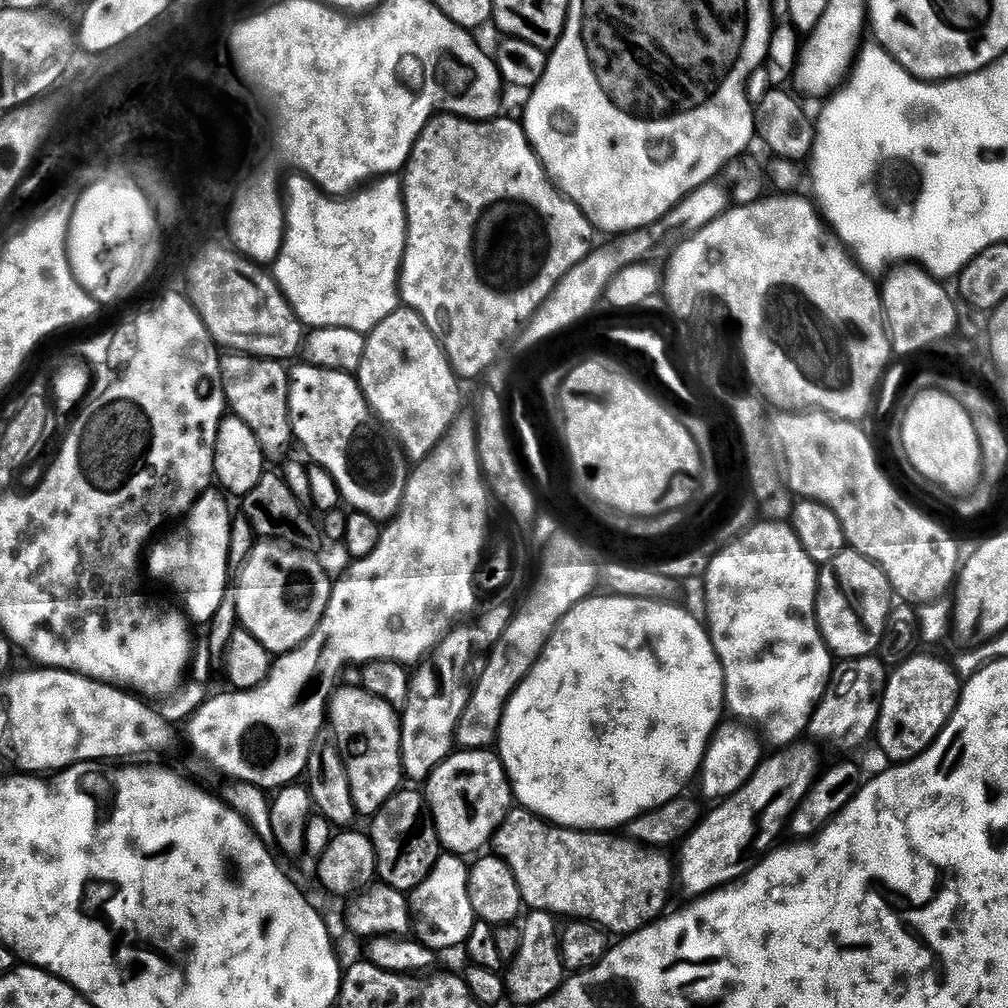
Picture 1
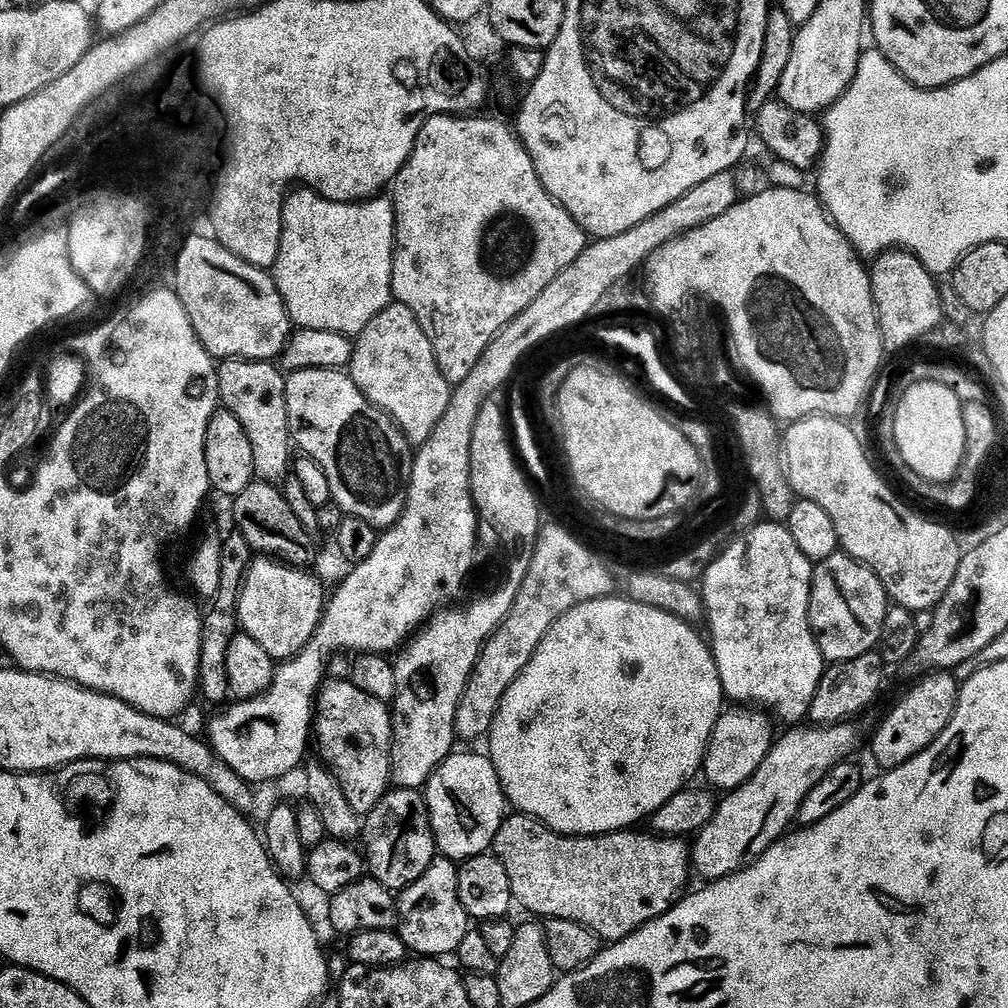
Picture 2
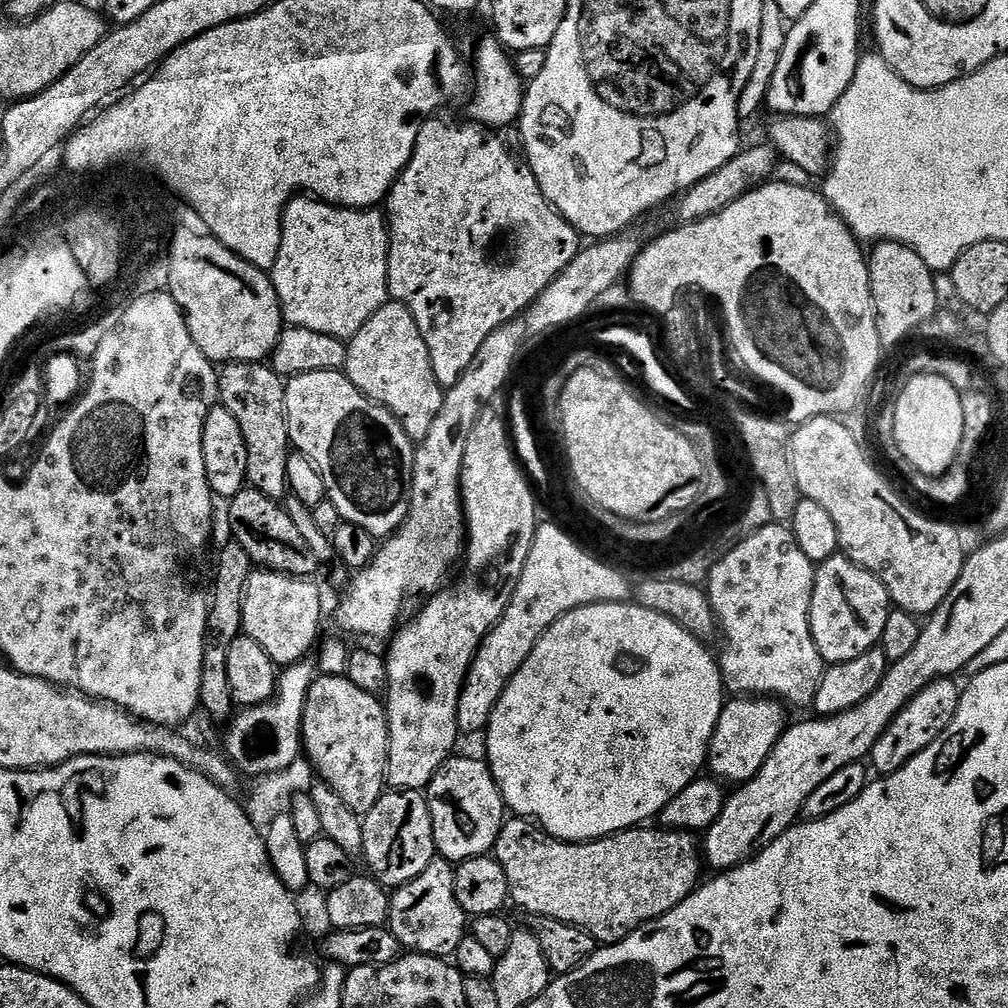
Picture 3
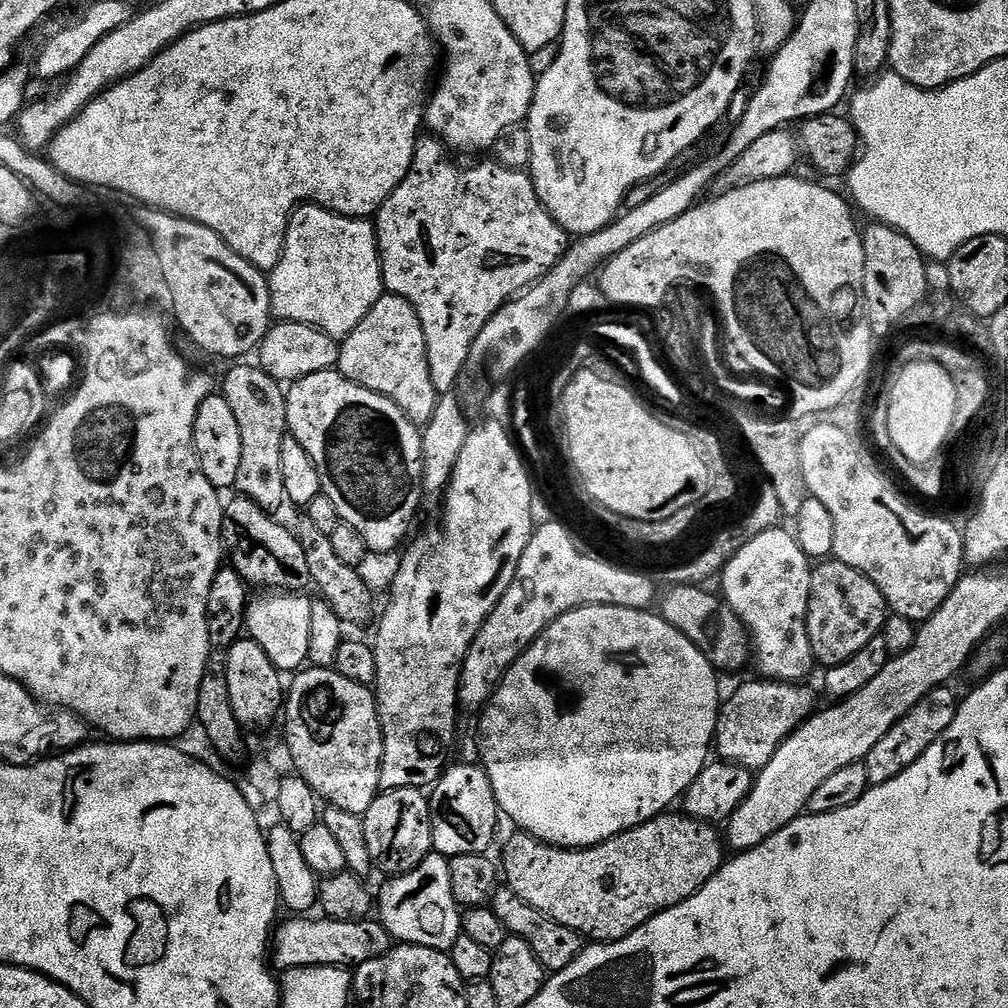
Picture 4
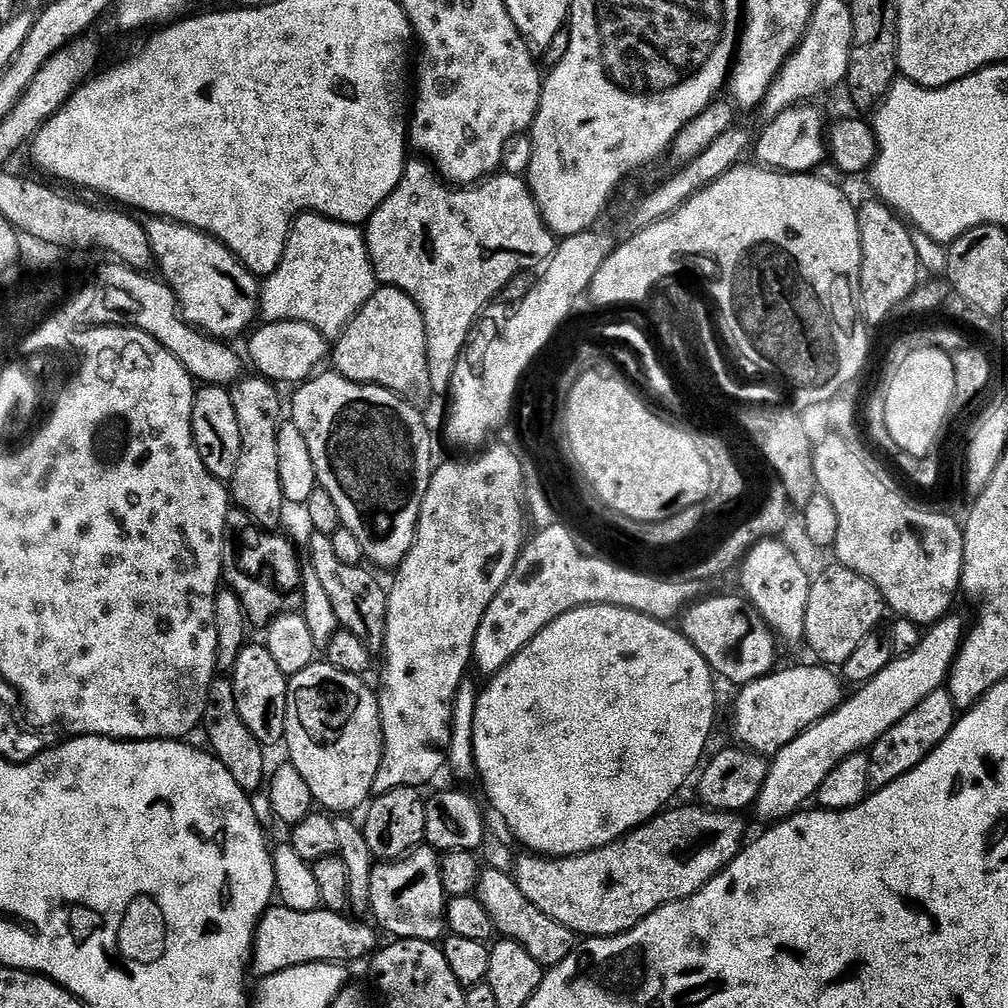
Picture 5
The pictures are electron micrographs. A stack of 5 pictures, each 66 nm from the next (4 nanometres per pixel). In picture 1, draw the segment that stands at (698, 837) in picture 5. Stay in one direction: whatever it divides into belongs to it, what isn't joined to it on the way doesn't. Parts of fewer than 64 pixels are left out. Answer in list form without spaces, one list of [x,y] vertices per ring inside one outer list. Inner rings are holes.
[[[516,806],[506,814],[502,826],[498,826],[490,848],[496,857],[510,866],[514,882],[518,882],[518,890],[531,911],[551,912],[557,918],[572,916],[568,918],[587,920],[609,934],[627,934],[661,919],[668,902],[668,890],[674,882],[674,864],[663,856],[663,851],[641,848],[627,839],[618,840],[614,836],[617,835],[557,828],[528,809]]]

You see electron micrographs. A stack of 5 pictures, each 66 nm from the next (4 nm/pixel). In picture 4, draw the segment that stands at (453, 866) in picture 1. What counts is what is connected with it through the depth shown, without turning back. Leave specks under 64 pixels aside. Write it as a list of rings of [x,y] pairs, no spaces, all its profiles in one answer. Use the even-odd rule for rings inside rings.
[[[433,850],[416,869],[384,880],[380,896],[378,892],[378,919],[384,929],[392,935],[393,941],[414,946],[430,946],[439,952],[451,953],[454,942],[458,942],[462,935],[462,909],[454,898],[454,890],[450,890],[448,862],[449,857]]]

